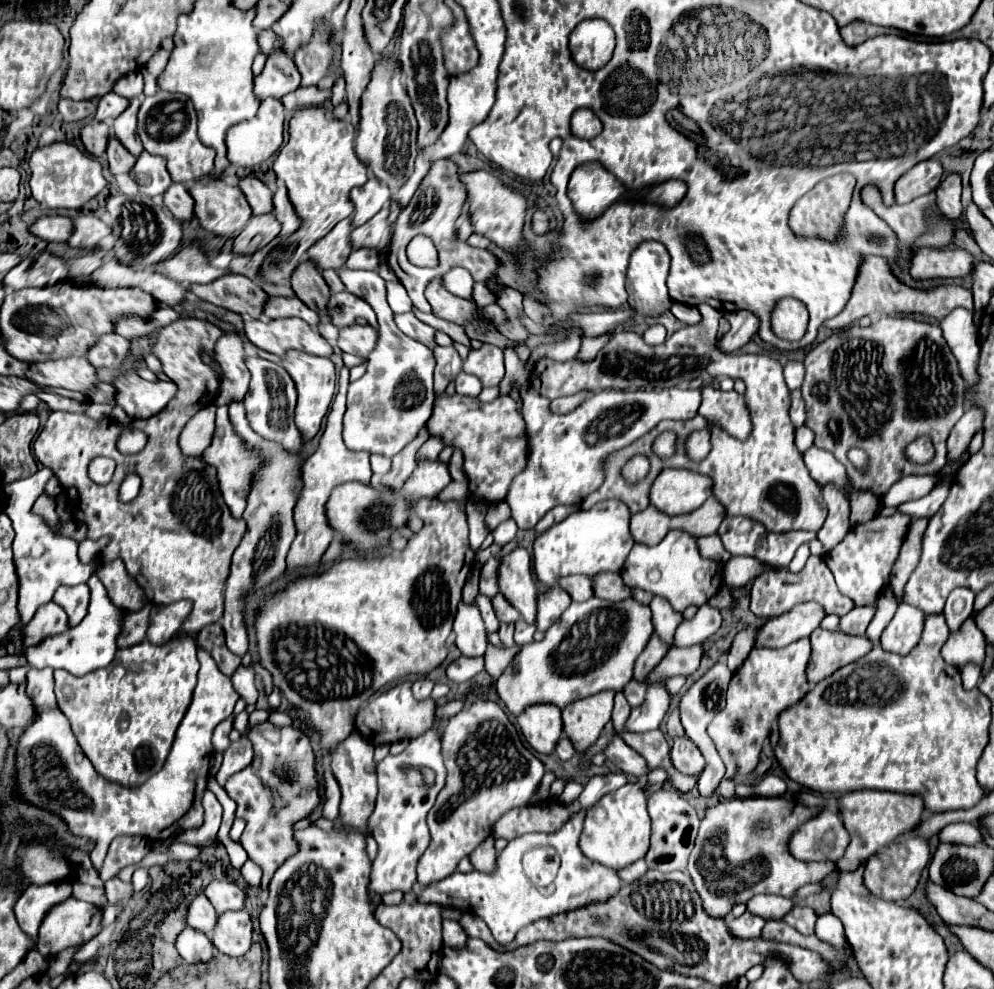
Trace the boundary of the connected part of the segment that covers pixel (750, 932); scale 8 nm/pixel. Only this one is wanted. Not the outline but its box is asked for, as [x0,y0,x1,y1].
[726,912,764,940]

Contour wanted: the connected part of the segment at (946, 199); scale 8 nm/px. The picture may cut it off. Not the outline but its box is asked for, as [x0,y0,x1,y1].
[936,174,964,218]

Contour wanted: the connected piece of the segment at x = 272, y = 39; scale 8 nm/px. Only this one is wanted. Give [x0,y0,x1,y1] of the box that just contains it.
[254,29,300,100]

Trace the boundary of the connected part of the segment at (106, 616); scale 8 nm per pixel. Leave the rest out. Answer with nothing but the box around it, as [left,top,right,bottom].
[26,574,126,676]

